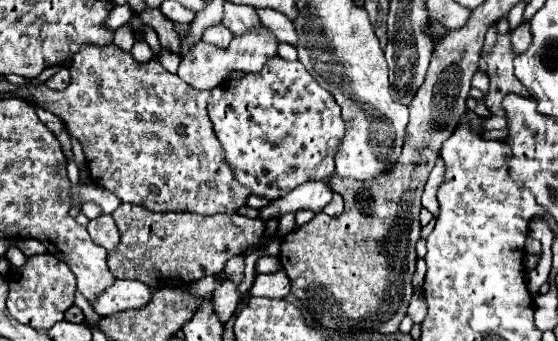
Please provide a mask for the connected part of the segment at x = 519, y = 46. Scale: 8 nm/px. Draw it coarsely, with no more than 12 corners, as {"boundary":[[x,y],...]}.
{"boundary":[[520,24],[512,40],[512,52],[522,54],[530,46],[528,24]]}

